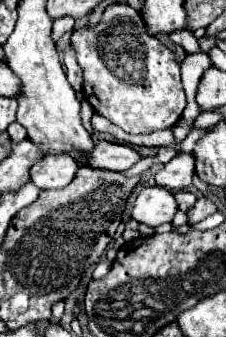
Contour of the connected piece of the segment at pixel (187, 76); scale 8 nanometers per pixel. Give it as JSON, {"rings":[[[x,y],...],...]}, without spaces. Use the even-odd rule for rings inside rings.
{"rings":[[[196,51],[196,53],[184,57],[184,61],[180,65],[182,85],[184,85],[184,91],[186,91],[186,99],[188,99],[188,105],[186,105],[184,113],[198,113],[198,107],[196,107],[196,101],[194,101],[194,93],[196,93],[196,87],[198,87],[198,81],[202,77],[202,73],[208,67],[210,67],[210,59],[202,51]]]}

